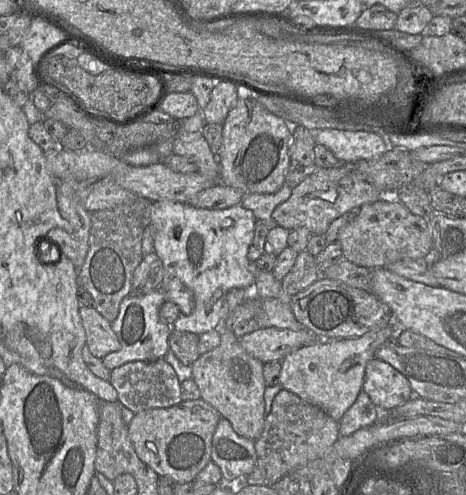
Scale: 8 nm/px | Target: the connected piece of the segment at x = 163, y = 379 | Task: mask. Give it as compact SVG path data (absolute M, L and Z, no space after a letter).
M164 359L125 363L111 371L109 382L117 391L118 402L134 414L149 409L168 408L182 401L181 383L174 369Z

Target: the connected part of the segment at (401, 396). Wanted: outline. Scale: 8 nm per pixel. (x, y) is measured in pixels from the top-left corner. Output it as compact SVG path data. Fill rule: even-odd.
M375 357L366 365L362 390L381 409L382 417L415 396L408 379L402 373Z

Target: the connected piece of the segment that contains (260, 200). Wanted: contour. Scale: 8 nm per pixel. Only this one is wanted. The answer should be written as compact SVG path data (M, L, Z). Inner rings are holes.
M284 184L277 192L272 194L248 194L241 201L241 205L251 210L256 220L261 221L269 230L278 226L272 218L274 209L288 200L292 189Z

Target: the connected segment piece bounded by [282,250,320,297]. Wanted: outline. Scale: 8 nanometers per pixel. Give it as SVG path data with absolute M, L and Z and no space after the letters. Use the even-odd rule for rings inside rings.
M308 251L297 255L290 272L282 280L282 290L288 297L305 290L320 278L316 266L316 257Z

